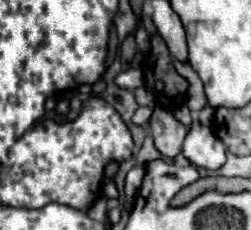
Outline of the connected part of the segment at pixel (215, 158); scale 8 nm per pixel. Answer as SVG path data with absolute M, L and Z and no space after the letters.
M198 121L192 123L192 129L188 131L184 139L182 155L192 165L208 169L208 171L218 171L226 161L226 149L222 141L212 133L210 127Z

